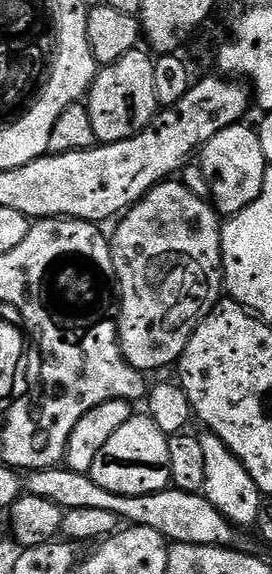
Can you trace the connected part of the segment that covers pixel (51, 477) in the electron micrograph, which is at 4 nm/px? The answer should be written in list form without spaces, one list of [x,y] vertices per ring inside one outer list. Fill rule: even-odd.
[[[65,465],[29,472],[24,479],[27,492],[36,497],[44,497],[61,507],[63,512],[72,509],[104,509],[116,513],[119,521],[126,525],[156,529],[171,544],[208,545],[209,547],[237,548],[239,528],[229,523],[201,493],[167,489],[147,495],[121,495],[108,489],[100,489],[96,481],[85,471],[72,471]]]

